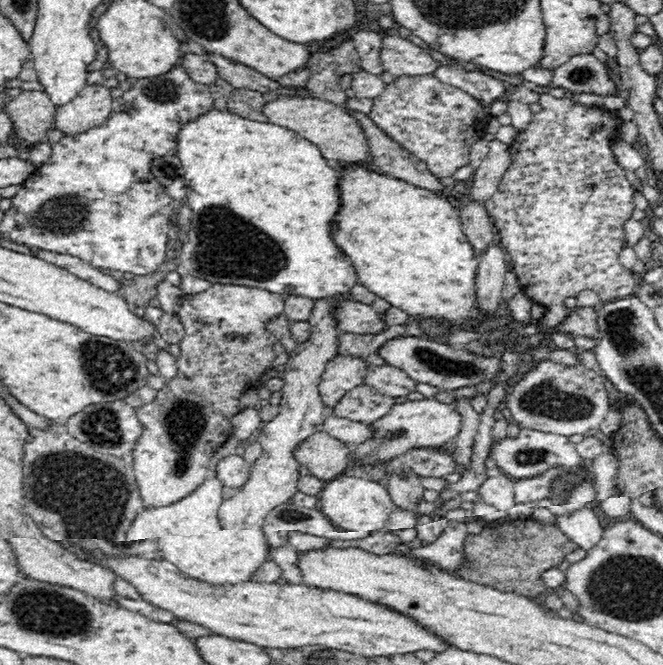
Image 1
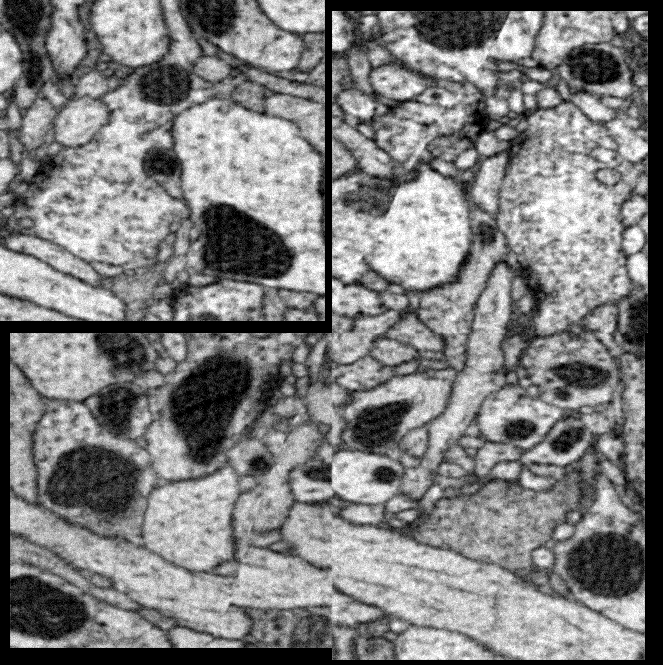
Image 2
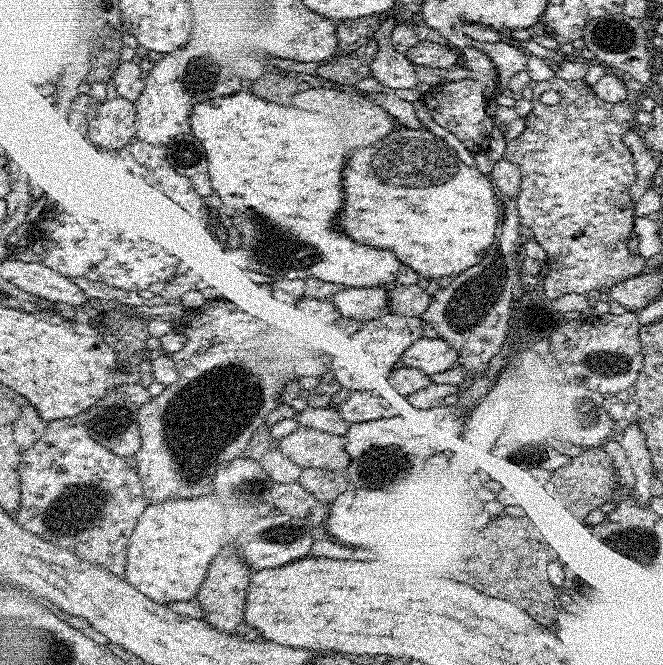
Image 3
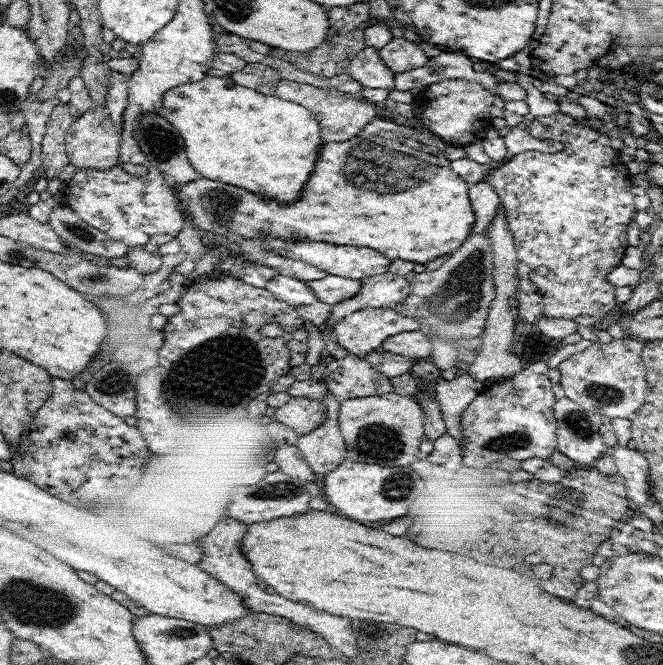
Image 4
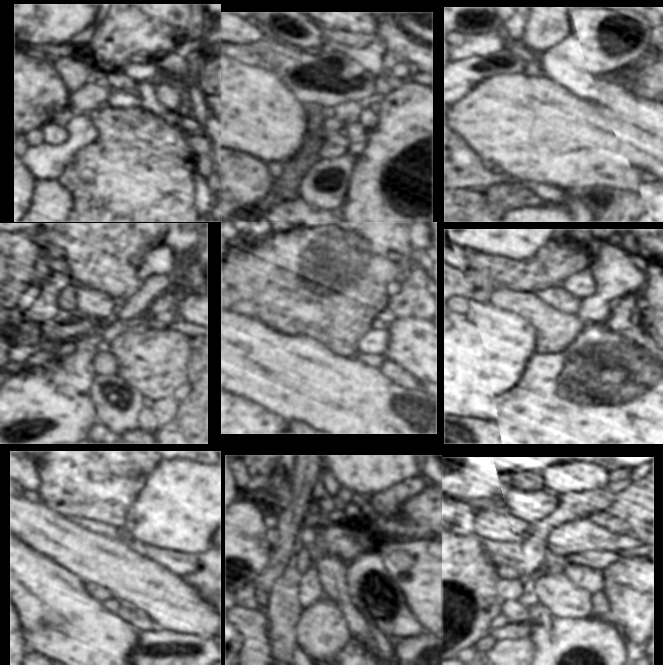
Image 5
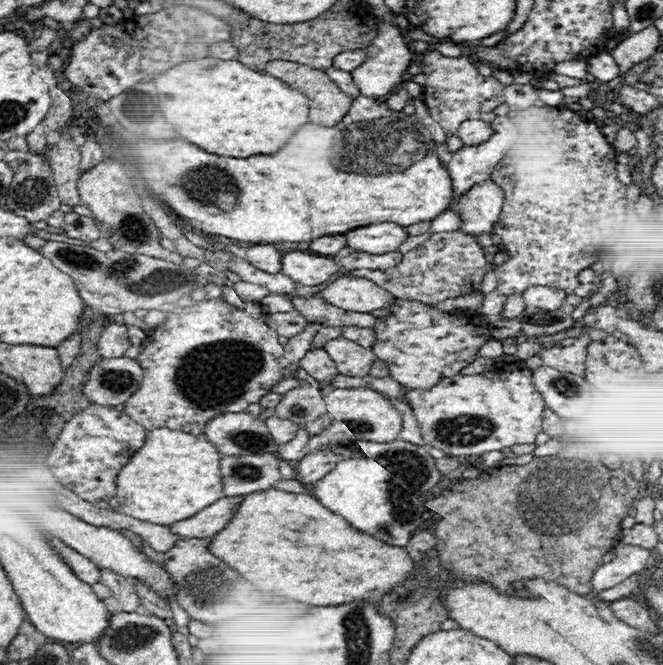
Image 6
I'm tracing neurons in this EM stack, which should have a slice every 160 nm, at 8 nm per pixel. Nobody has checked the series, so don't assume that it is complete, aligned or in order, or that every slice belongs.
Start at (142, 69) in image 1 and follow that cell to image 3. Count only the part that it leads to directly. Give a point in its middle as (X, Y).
(156, 8)

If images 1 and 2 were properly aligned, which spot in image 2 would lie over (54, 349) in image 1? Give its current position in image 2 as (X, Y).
(73, 345)

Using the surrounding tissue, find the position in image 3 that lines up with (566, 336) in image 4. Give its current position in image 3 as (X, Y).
(572, 305)

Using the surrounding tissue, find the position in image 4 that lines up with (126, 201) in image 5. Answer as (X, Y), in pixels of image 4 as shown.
(559, 211)

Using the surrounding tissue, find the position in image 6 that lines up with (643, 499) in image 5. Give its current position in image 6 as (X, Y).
(428, 269)

